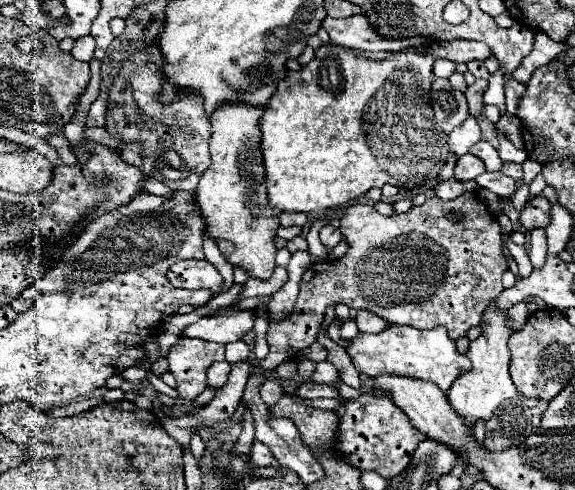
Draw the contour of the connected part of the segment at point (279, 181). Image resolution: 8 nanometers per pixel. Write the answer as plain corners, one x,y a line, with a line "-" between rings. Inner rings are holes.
450,40
450,42
434,42
428,52
416,52
416,50
402,50
402,52
394,52
384,60
374,60
374,58
366,58
356,54
352,48
344,48
338,44
322,44
316,52
314,52
314,60
310,60
308,64
304,64
300,70
296,72
288,72
284,80
278,82
278,90
276,94
270,98
264,116
260,120
260,130
262,130
262,154
264,154
264,166
266,166
266,188
268,188
268,198
272,202
272,206
280,208
280,210
288,210
288,212
314,212
314,210
328,210
328,208
342,208
346,204
350,204
354,198
366,194
370,188
382,188
386,182
396,186
396,188
422,188
426,184
430,184
432,180
436,180
436,176
440,174
442,166
446,164
446,158
450,154
448,148
448,136
440,130
440,126
434,120
434,112
430,106
430,88
434,82
434,74
432,74
432,66
436,58
458,58
458,62
470,62
470,60
486,60
492,56
492,50
484,44
484,42
474,42
474,40

